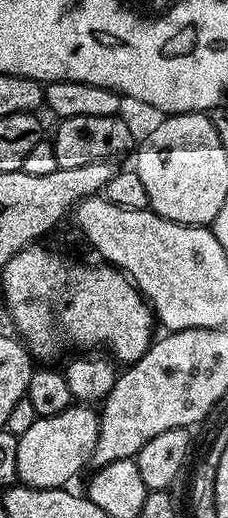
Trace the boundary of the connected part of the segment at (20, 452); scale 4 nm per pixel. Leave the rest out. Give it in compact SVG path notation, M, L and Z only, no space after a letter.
M72 406L61 414L52 416L40 416L25 430L25 434L19 437L17 446L17 474L18 483L27 484L30 488L61 488L70 485L70 480L91 464L91 456L97 446L97 434L99 433L99 412L91 406Z

